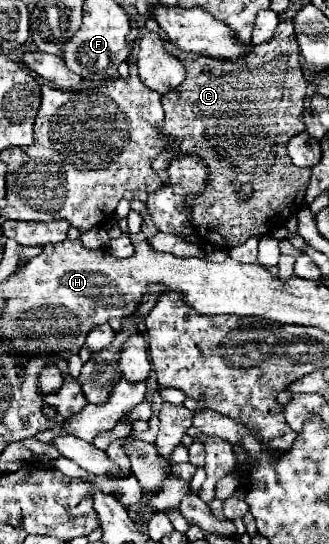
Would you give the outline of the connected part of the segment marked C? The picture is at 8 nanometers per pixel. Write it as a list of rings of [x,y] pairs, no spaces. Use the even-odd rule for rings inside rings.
[[[292,20],[280,22],[274,38],[268,44],[252,46],[252,50],[244,54],[244,58],[236,60],[204,58],[192,52],[182,52],[174,44],[166,42],[166,50],[174,52],[184,64],[186,80],[162,96],[166,116],[158,126],[158,132],[170,140],[170,148],[166,148],[164,154],[158,154],[158,158],[154,158],[152,168],[162,178],[162,182],[166,182],[166,166],[172,160],[172,152],[188,152],[204,158],[210,172],[210,184],[202,194],[188,200],[194,204],[192,222],[196,234],[218,250],[230,250],[234,246],[240,246],[252,236],[272,234],[304,206],[304,196],[310,182],[310,168],[294,166],[286,150],[288,140],[304,130],[302,104],[306,94],[306,78],[300,68],[298,42],[294,42],[292,28]],[[244,184],[254,186],[254,196],[248,202],[236,198],[238,188]]]

